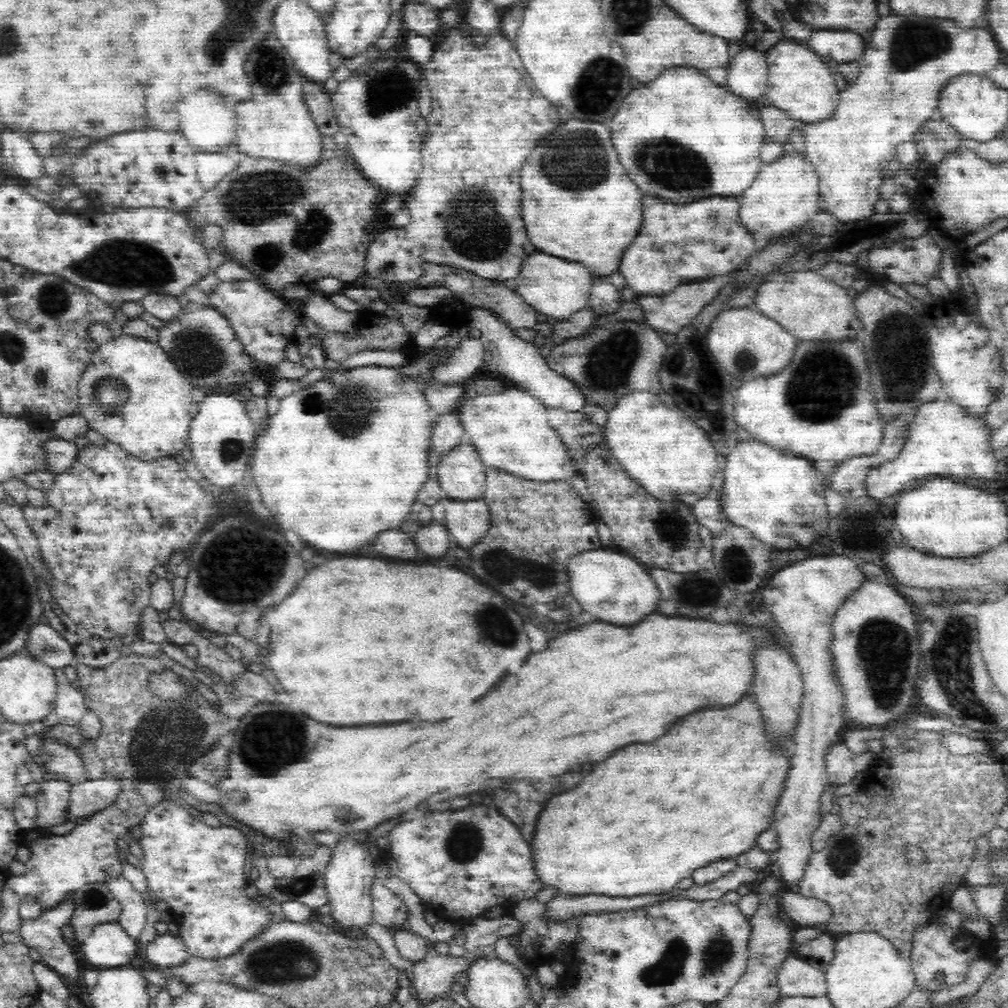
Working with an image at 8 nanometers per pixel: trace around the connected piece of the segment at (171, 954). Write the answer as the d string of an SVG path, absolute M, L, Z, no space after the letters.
M164 933L156 935L148 942L140 942L136 940L136 954L144 954L147 960L154 962L160 966L172 966L172 964L180 964L187 956L182 949L182 943L178 941L178 937L174 933Z

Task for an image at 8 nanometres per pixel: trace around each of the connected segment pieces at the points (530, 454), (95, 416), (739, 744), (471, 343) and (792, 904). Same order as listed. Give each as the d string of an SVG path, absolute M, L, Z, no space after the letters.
M506 384L504 390L495 394L476 394L476 396L461 394L456 398L454 406L456 419L465 432L464 441L474 447L476 457L480 459L480 463L486 470L496 469L532 480L567 479L566 476L570 474L572 467L568 463L568 457L564 453L564 447L562 447L558 435L547 423L546 410L547 408L538 398L511 384Z
M122 334L98 347L94 364L82 371L77 384L78 407L89 426L101 432L110 446L121 447L138 458L153 461L160 457L175 456L186 448L188 420L196 409L196 403L192 402L192 388L191 382L157 343Z
M744 692L734 704L708 704L702 706L672 724L672 732L658 736L648 744L628 744L620 748L612 756L596 762L594 770L584 776L582 784L572 792L566 792L550 804L546 804L546 812L542 812L538 820L538 830L533 842L533 853L538 859L538 871L547 884L555 885L562 892L570 891L575 894L598 893L612 896L640 896L660 894L674 888L682 878L690 877L690 872L718 861L732 861L737 856L748 852L756 846L757 838L770 828L774 828L775 812L780 804L782 793L785 791L787 780L792 772L792 750L797 746L794 742L794 732L774 736L768 732L766 716L758 706L756 698L750 692Z
M464 336L453 350L449 363L437 374L446 384L461 384L482 365L484 346L480 338Z
M793 891L783 894L781 908L796 923L818 930L826 929L835 915L833 904L816 897L804 898Z

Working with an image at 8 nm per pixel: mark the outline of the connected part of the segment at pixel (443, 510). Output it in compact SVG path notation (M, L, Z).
M483 496L468 500L444 497L439 501L438 513L458 546L464 548L478 544L491 525L489 504Z

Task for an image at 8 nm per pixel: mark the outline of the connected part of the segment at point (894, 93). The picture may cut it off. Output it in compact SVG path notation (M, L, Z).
M888 14L888 16L882 16L877 23L877 29L867 36L860 60L857 62L860 67L859 77L853 85L847 85L843 91L839 91L841 102L836 110L836 116L832 120L828 120L828 122L802 125L801 128L805 148L807 149L806 159L812 164L814 171L817 173L819 194L825 198L824 210L838 216L838 220L844 222L844 224L868 220L873 214L876 214L876 203L886 198L882 194L882 184L884 184L886 177L893 175L890 171L890 160L895 158L896 147L900 143L914 141L918 137L922 126L924 126L924 122L932 119L943 119L939 108L941 94L944 88L952 82L952 79L957 79L959 76L967 74L986 77L991 70L994 70L994 66L1003 60L1003 58L998 56L998 50L1000 49L996 46L997 42L994 40L992 33L989 30L984 30L984 28L964 30L964 28L956 26L954 20L936 20L936 18L928 18L928 16L906 16L906 14Z

